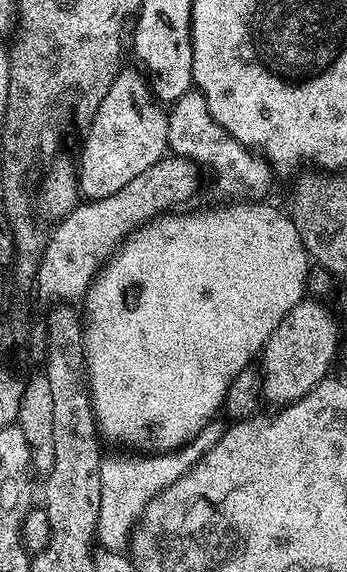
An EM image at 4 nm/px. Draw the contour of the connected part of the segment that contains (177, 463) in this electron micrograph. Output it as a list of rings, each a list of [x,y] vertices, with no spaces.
[[[221,420],[208,422],[197,435],[179,450],[164,452],[134,452],[130,458],[117,458],[108,463],[101,476],[101,511],[98,527],[117,538],[128,539],[131,531],[138,525],[140,516],[151,504],[156,494],[162,494],[175,480],[179,480],[191,467],[224,436],[227,426]]]

